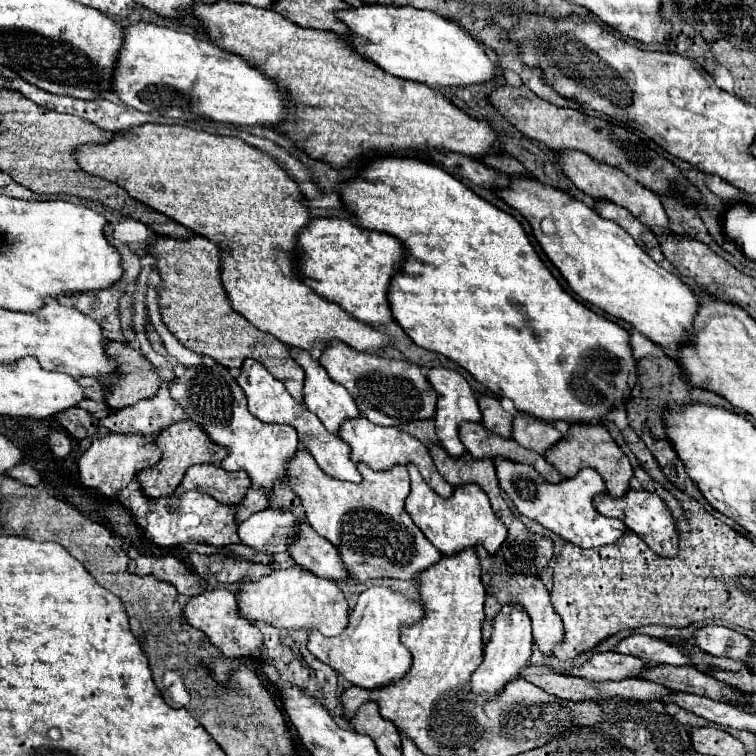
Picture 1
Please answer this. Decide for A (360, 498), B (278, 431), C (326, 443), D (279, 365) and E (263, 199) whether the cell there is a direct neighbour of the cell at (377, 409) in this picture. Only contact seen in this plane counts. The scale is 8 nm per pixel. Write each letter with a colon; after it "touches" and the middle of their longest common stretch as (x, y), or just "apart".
A: apart
B: apart
C: apart
D: apart
E: touches (348, 346)

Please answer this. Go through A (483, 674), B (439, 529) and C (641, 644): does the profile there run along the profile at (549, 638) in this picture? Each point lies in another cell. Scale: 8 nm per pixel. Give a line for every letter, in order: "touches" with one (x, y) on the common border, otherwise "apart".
A: touches (528, 616)
B: touches (485, 548)
C: apart

